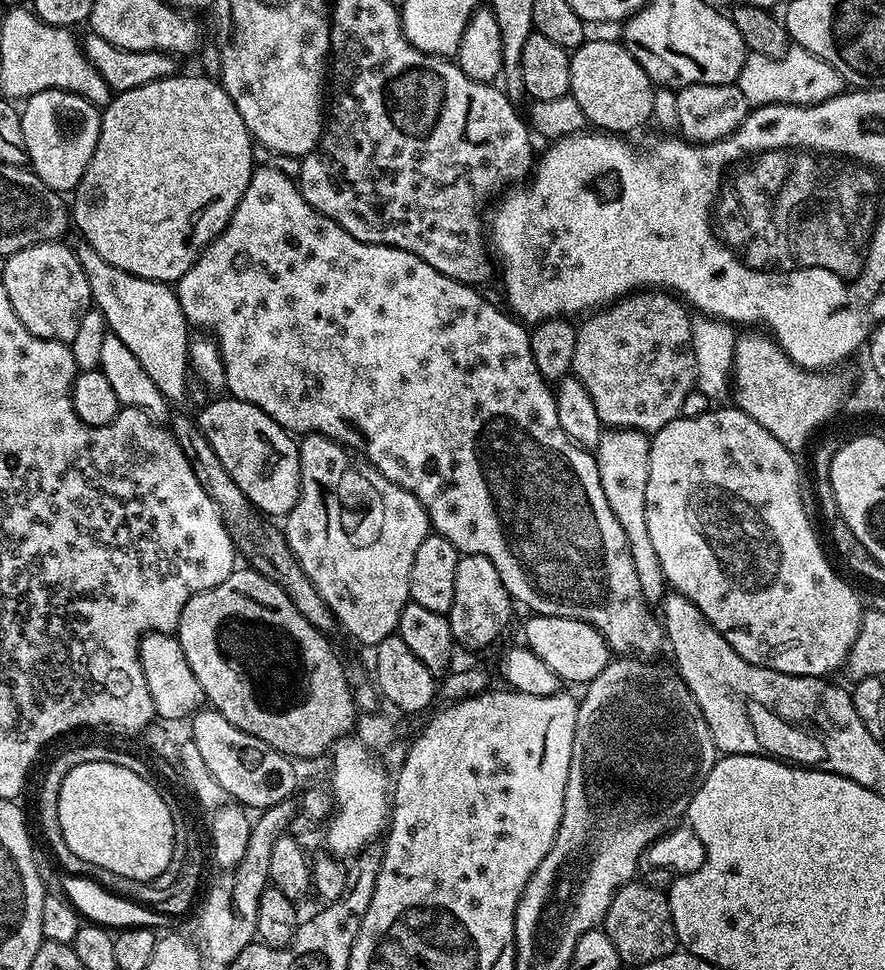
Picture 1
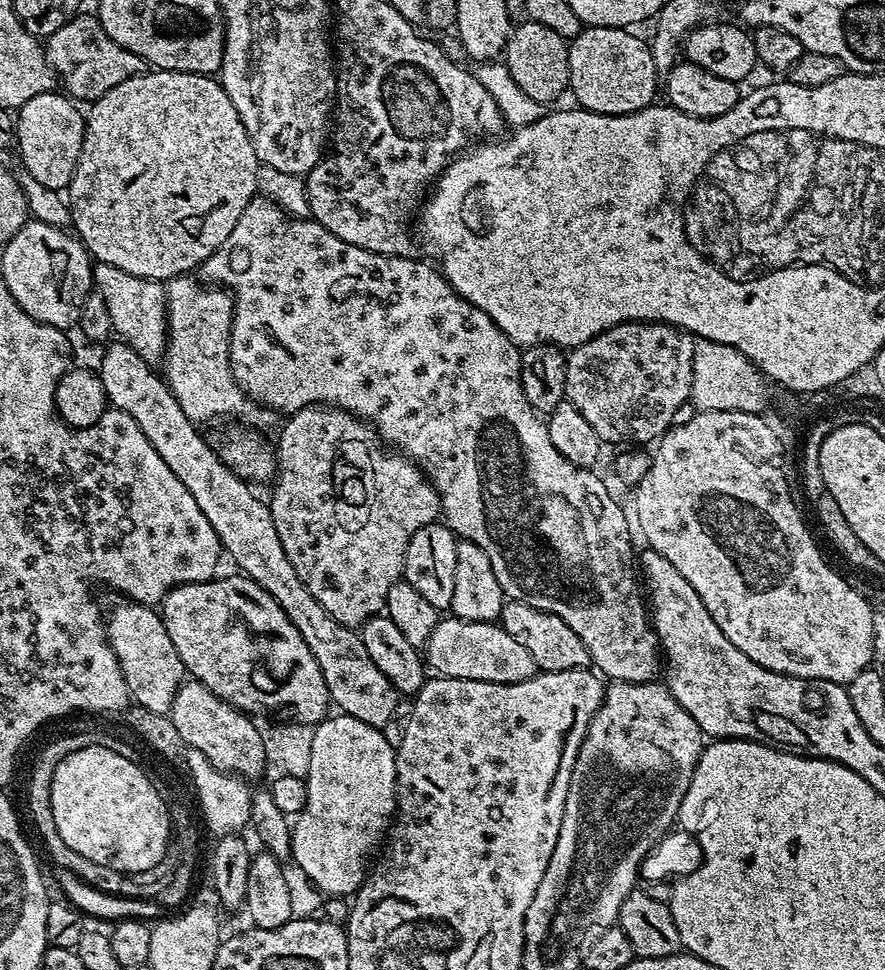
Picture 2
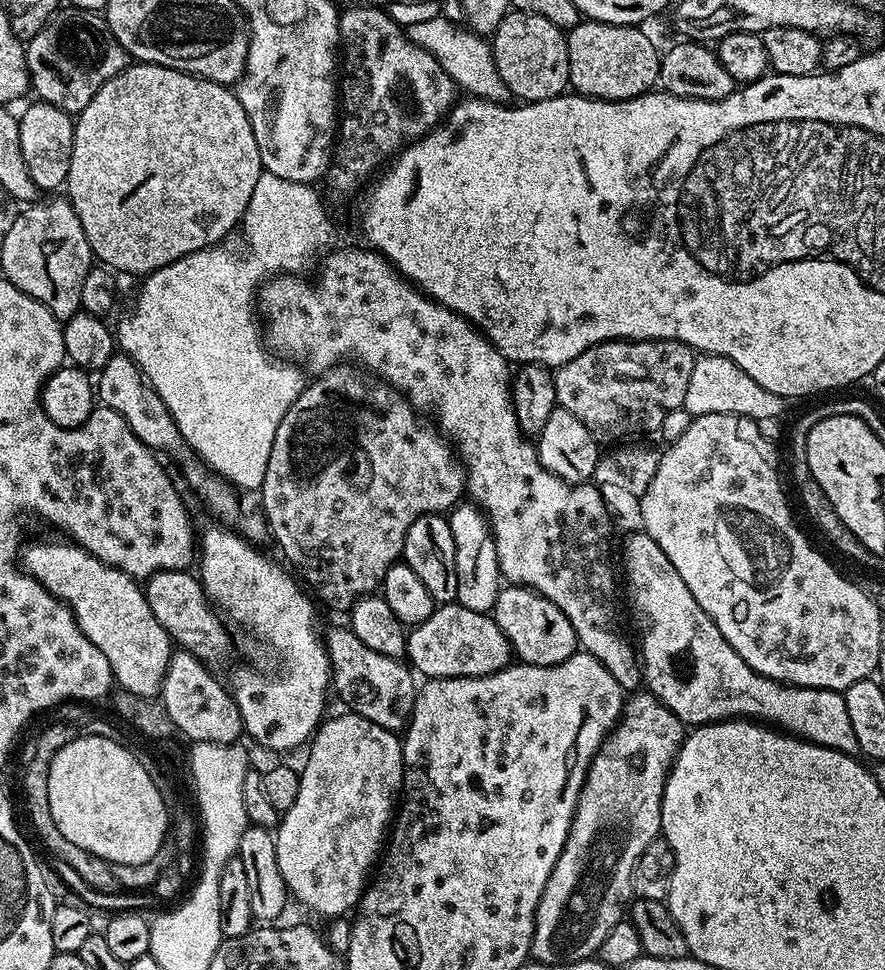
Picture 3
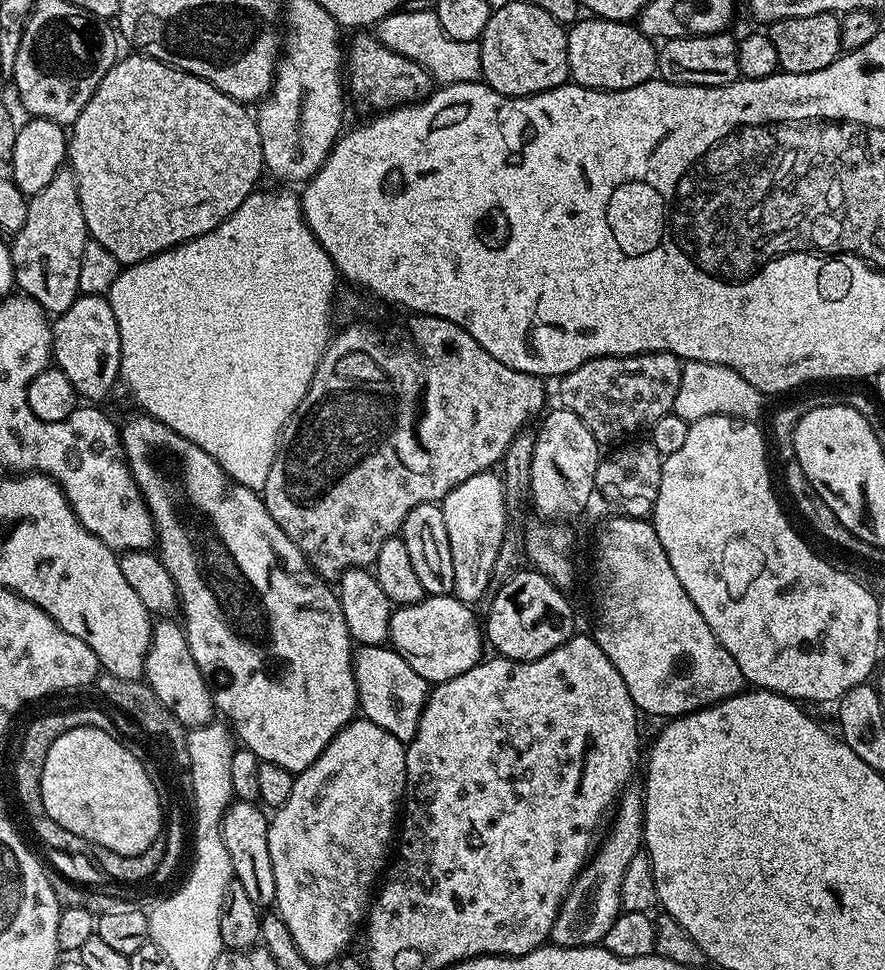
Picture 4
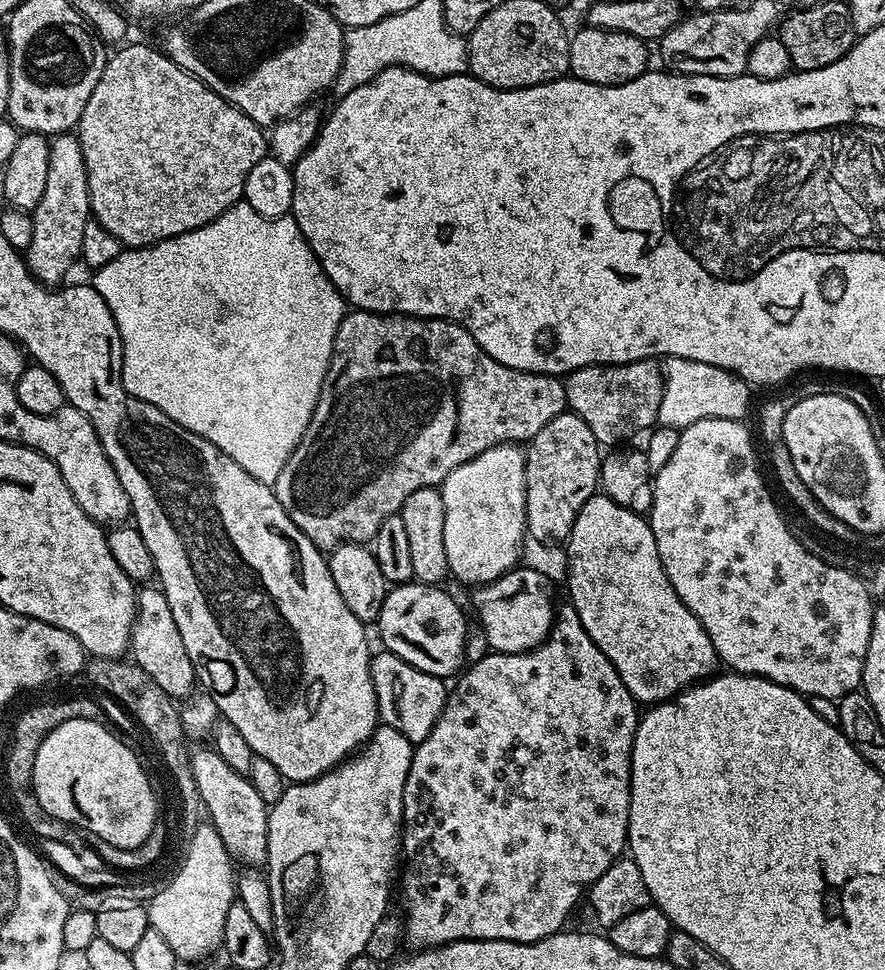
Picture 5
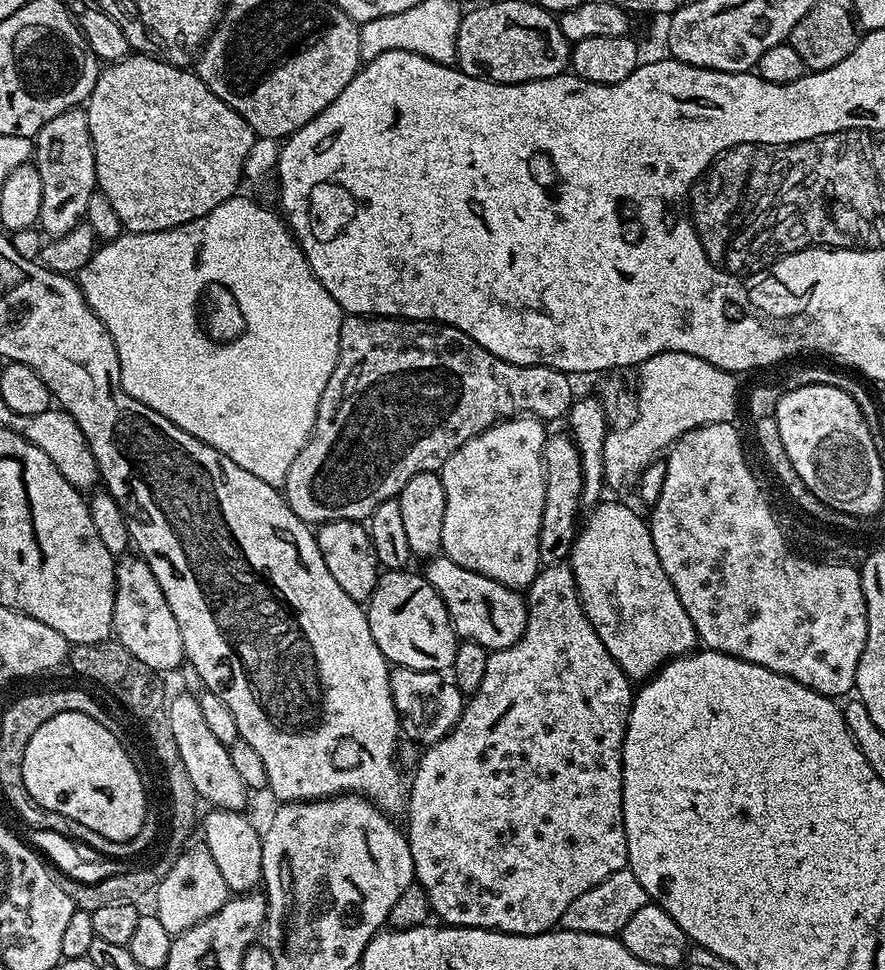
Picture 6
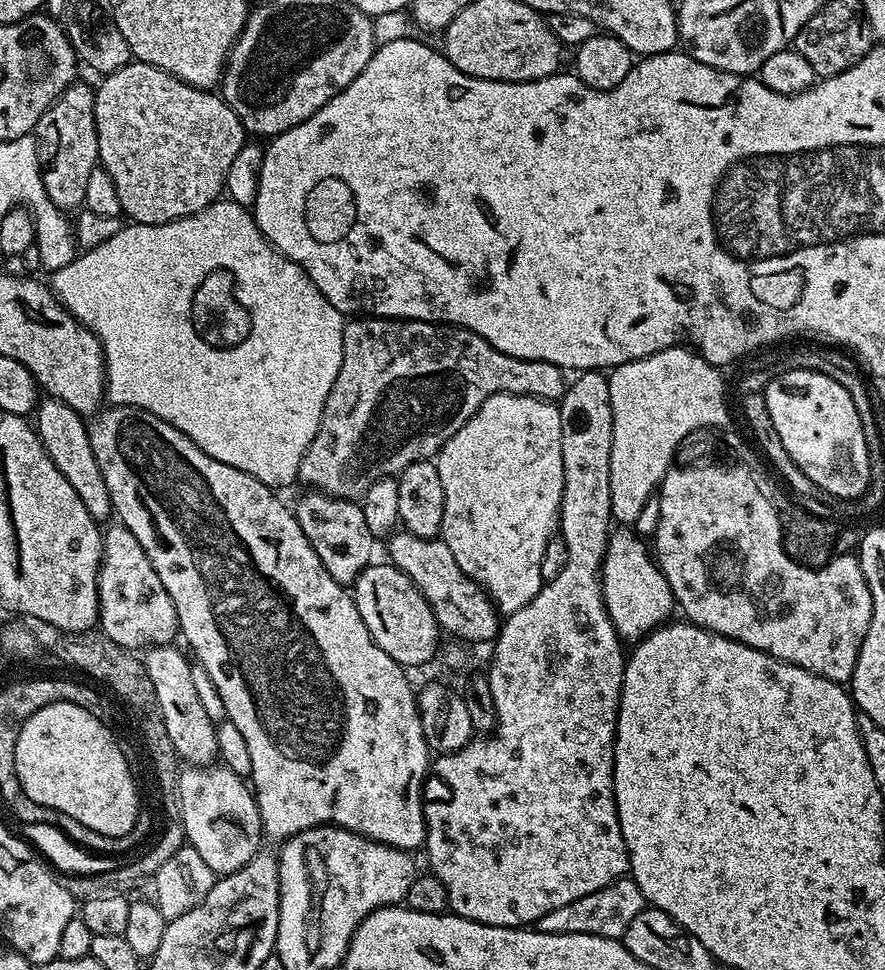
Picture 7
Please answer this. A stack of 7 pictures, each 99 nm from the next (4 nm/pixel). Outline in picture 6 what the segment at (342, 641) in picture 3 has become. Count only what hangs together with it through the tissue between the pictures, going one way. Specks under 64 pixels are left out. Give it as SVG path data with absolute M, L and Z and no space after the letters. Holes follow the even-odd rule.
M393 667L390 671L390 690L396 712L400 716L401 733L417 746L436 744L458 722L466 703L465 693L460 693L448 681L447 675L413 668Z

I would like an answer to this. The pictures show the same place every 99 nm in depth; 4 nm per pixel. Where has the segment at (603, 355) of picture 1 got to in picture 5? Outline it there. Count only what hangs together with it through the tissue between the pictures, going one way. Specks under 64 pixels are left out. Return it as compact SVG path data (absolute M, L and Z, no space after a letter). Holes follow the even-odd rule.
M649 358L634 363L579 368L567 375L565 388L567 407L586 422L597 443L618 446L642 431L649 431L657 423L664 375L661 365Z

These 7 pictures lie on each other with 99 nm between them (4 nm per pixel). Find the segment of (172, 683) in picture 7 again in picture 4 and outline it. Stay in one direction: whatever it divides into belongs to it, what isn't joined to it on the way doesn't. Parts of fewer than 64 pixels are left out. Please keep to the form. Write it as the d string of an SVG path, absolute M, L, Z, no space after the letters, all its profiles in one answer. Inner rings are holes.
M237 799L228 805L224 819L221 820L222 836L226 842L226 850L230 854L235 883L246 890L246 898L254 902L256 907L264 910L266 906L275 905L276 887L274 886L274 862L270 862L270 846L268 845L269 817L263 807Z

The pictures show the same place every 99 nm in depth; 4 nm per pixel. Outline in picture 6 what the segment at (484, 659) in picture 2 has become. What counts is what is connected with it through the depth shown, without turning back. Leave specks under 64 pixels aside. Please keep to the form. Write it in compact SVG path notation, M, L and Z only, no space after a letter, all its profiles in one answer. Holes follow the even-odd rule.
M388 570L381 575L372 597L366 601L370 634L374 634L374 642L378 642L378 650L382 650L384 657L393 665L444 674L456 660L458 637L452 629L450 614L440 595L434 590L434 586L430 586L430 582L419 571L412 571Z

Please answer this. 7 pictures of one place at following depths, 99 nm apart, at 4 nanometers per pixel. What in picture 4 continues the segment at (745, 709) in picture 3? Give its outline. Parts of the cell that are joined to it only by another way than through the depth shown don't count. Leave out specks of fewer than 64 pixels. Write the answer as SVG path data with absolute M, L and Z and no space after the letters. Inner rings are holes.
M613 515L613 520L608 520L600 528L600 533L596 536L596 557L592 560L592 568L596 571L596 625L590 629L590 635L596 641L596 645L610 658L614 670L622 674L622 682L626 682L626 690L630 690L630 698L636 703L637 709L641 713L649 712L652 716L664 716L663 718L675 718L685 716L687 712L696 712L699 708L708 708L711 704L722 702L726 698L736 696L745 687L744 675L738 670L738 662L714 638L714 630L706 626L706 618L698 614L698 606L690 602L686 590L682 590L682 582L678 582L678 574L670 566L670 558L666 558L666 550L662 550L662 542L658 542L658 534L652 528L647 519L634 516Z

